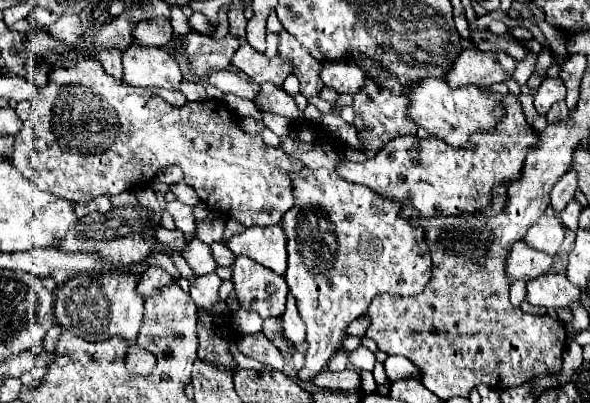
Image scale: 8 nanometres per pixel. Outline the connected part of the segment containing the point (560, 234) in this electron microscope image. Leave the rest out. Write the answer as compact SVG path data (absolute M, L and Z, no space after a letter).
M539 217L539 221L527 231L525 243L547 255L555 255L565 237L565 225L559 217Z

